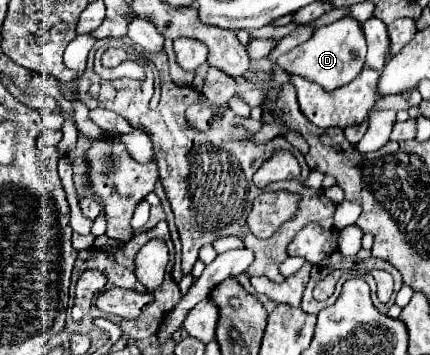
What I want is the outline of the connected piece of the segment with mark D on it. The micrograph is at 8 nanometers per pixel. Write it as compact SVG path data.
M343 17L331 25L319 27L313 37L299 47L291 49L289 53L277 59L277 65L283 67L287 73L303 75L309 81L319 83L325 91L333 91L341 85L351 83L365 65L365 33L361 33L361 23L353 17Z

